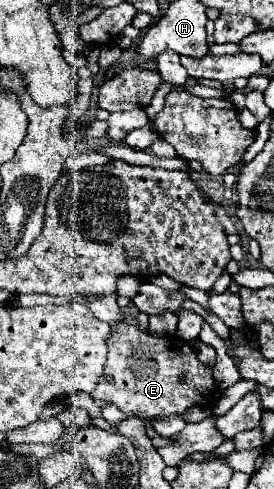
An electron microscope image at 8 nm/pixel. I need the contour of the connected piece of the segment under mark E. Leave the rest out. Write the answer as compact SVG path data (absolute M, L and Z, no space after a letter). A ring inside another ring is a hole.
M113 323L107 349L103 375L91 393L99 407L113 403L125 415L151 421L173 413L185 413L191 407L207 407L208 396L217 394L213 371L197 359L191 343L173 337L155 337L135 325ZM113 375L117 375L117 379L113 379Z

